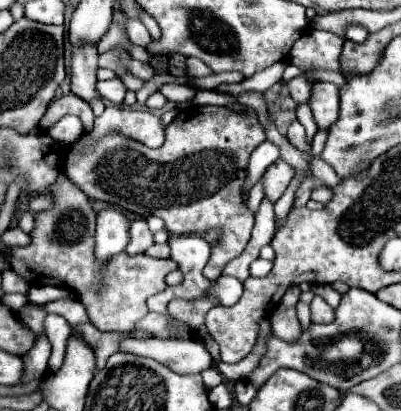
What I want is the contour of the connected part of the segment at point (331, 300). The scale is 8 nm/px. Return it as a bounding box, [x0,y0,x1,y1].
[313,285,341,307]

